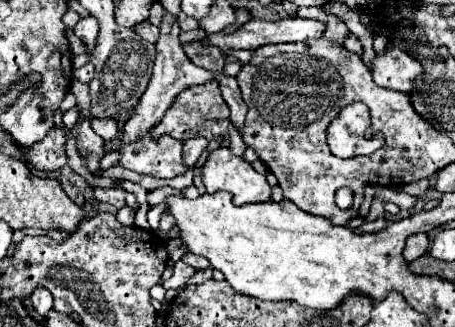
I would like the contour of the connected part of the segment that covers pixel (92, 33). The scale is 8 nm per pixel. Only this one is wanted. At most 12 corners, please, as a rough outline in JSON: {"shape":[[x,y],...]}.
{"shape":[[94,17],[78,21],[76,37],[92,53],[98,39],[98,21]]}

